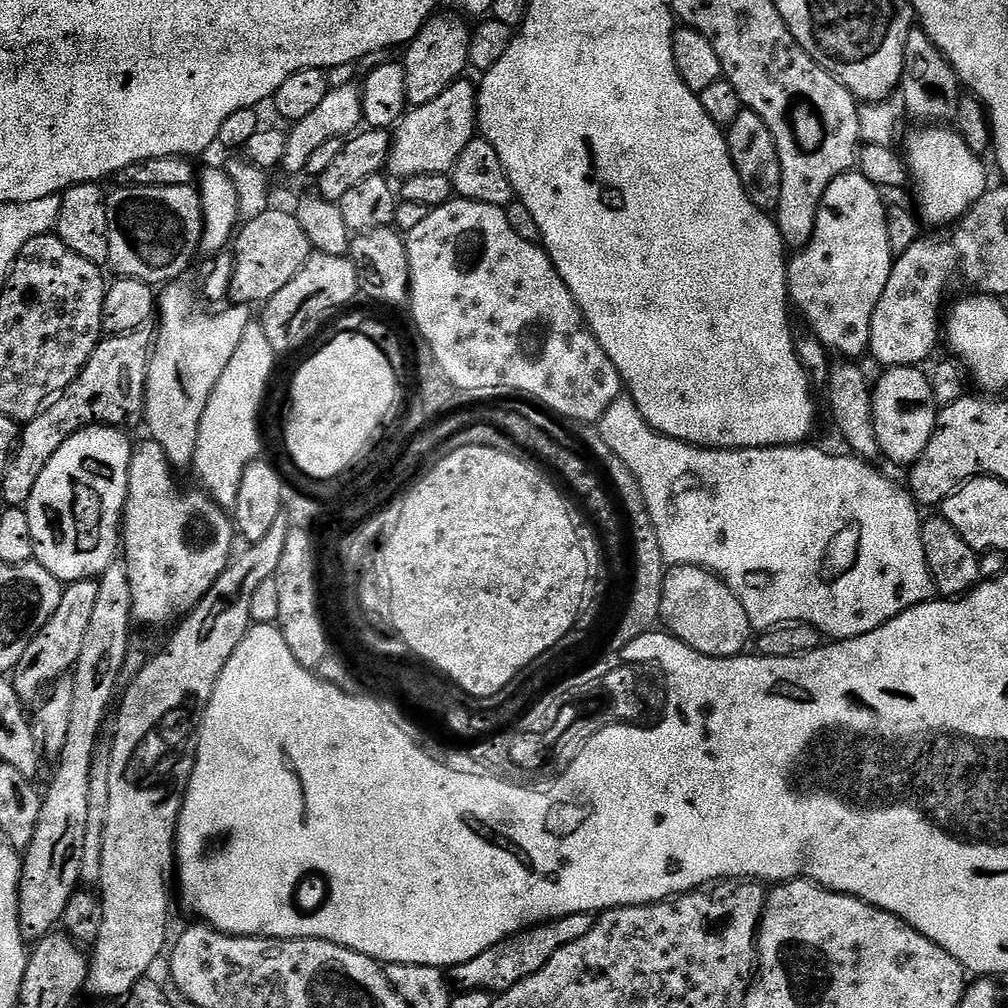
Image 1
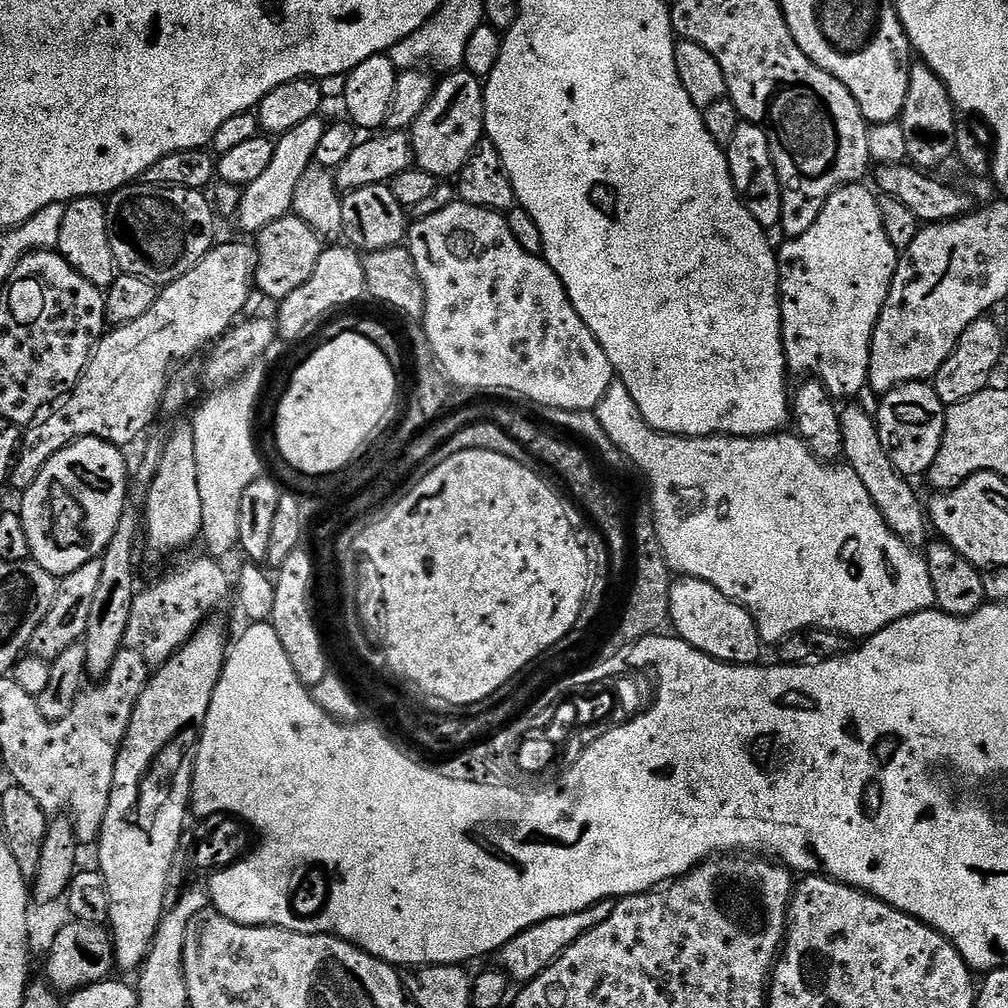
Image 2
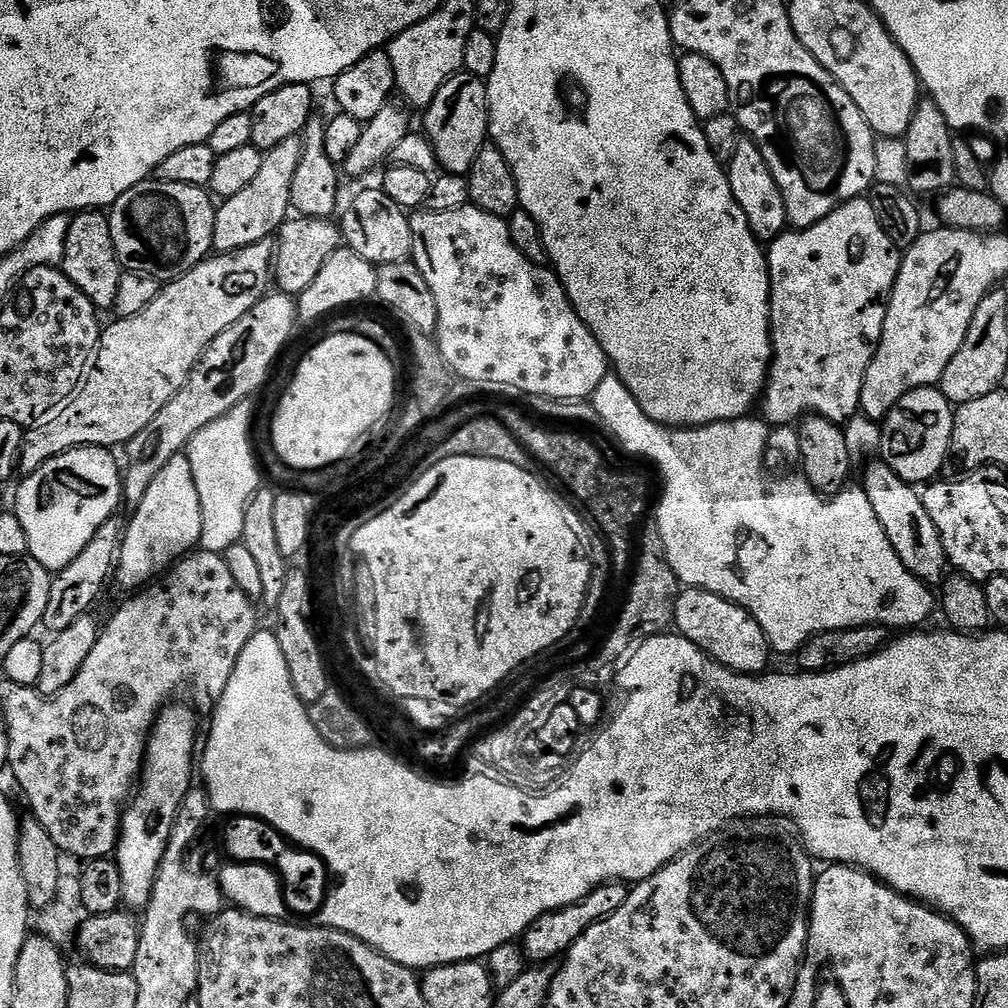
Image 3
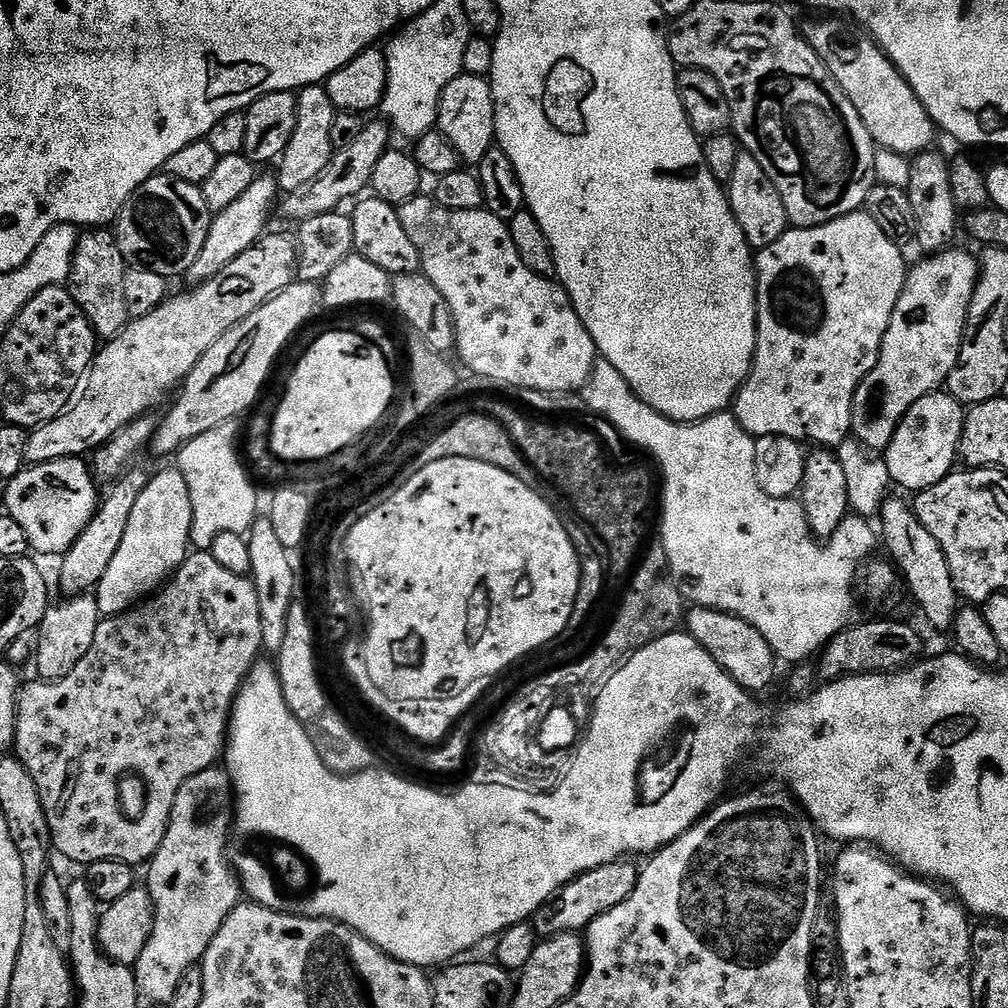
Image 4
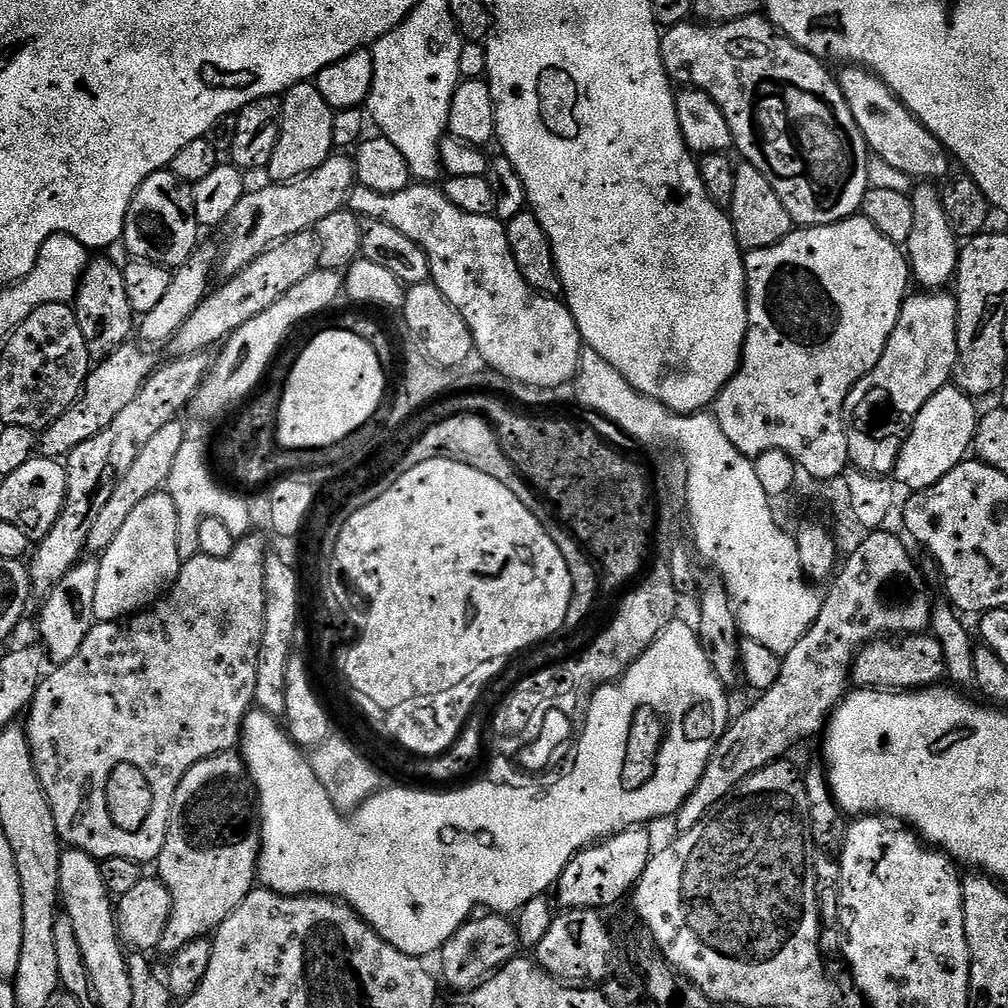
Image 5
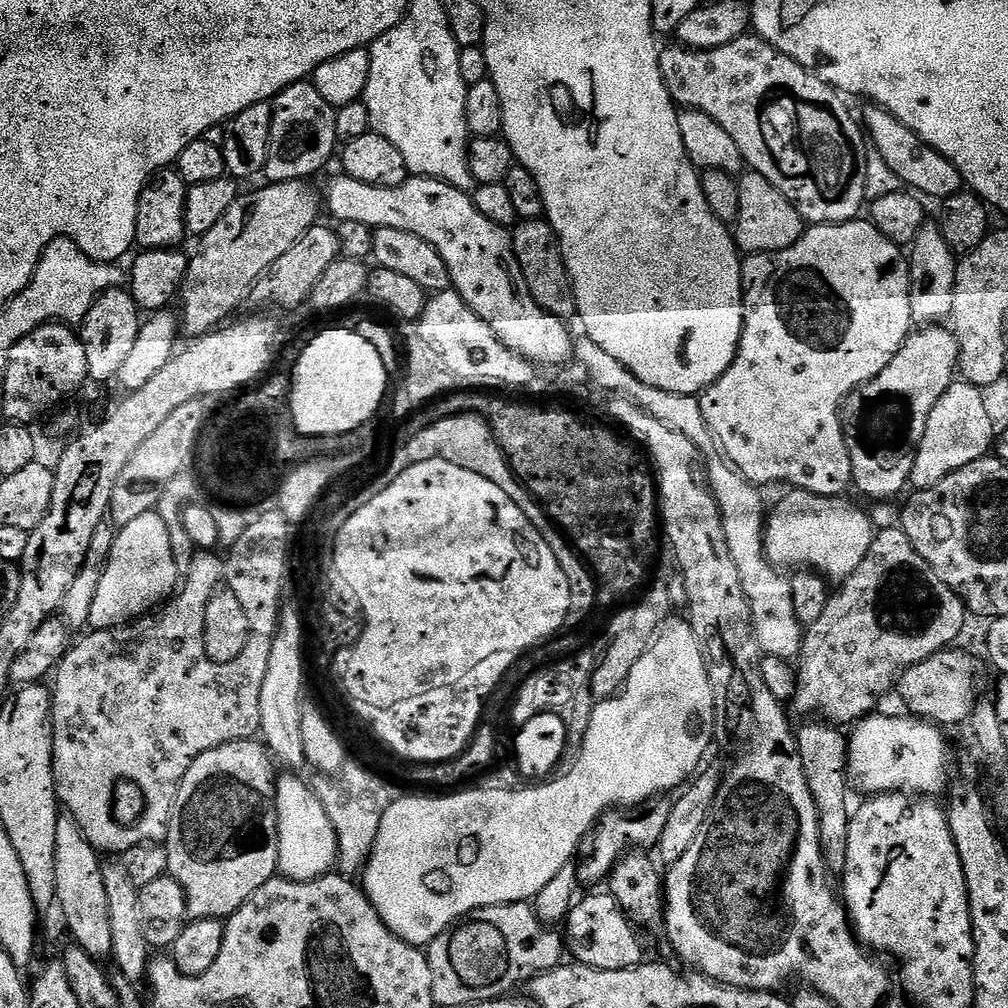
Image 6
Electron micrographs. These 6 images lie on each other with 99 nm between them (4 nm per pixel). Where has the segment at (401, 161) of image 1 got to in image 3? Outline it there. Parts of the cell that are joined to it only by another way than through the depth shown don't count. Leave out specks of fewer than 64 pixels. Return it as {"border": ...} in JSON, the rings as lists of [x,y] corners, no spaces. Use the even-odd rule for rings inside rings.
{"border":[[[457,72],[436,91],[423,116],[422,131],[434,146],[437,165],[450,174],[467,176],[474,158],[478,158],[478,150],[489,139],[487,83],[469,72]]]}

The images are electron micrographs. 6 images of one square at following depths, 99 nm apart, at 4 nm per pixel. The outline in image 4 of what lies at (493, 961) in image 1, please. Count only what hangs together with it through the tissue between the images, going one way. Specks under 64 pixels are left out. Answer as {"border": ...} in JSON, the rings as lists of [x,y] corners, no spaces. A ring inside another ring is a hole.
{"border":[[[627,859],[617,860],[614,864],[598,866],[581,876],[575,876],[560,892],[557,892],[547,904],[543,904],[534,917],[537,937],[547,938],[566,934],[567,932],[583,933],[594,922],[594,918],[602,918],[614,906],[626,902],[630,894],[634,894],[634,886],[638,886],[640,868],[628,864]]]}

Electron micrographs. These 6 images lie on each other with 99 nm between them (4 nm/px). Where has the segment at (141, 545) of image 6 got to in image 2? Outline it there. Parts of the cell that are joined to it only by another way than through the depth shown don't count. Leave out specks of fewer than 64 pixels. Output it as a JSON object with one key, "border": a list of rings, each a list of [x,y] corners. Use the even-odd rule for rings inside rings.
{"border":[[[191,426],[176,428],[169,440],[163,441],[164,449],[158,462],[158,470],[148,485],[148,497],[144,502],[142,532],[148,535],[148,544],[156,552],[176,552],[202,533],[202,494],[198,494],[198,457],[194,451],[194,430]]]}

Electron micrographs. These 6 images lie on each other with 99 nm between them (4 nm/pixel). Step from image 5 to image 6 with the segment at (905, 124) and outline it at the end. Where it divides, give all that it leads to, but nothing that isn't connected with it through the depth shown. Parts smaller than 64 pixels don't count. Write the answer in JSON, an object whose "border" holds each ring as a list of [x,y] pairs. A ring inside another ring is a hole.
{"border":[[[869,103],[867,107],[864,116],[862,115],[862,127],[867,139],[874,151],[882,156],[886,165],[890,166],[890,170],[901,179],[904,186],[915,190],[924,198],[929,198],[928,196],[947,198],[961,191],[962,181],[958,170],[949,160],[942,158],[938,150],[924,144],[922,138],[918,138],[918,134],[914,134],[910,126],[902,126],[902,122],[894,118],[894,114],[874,103]]]}

